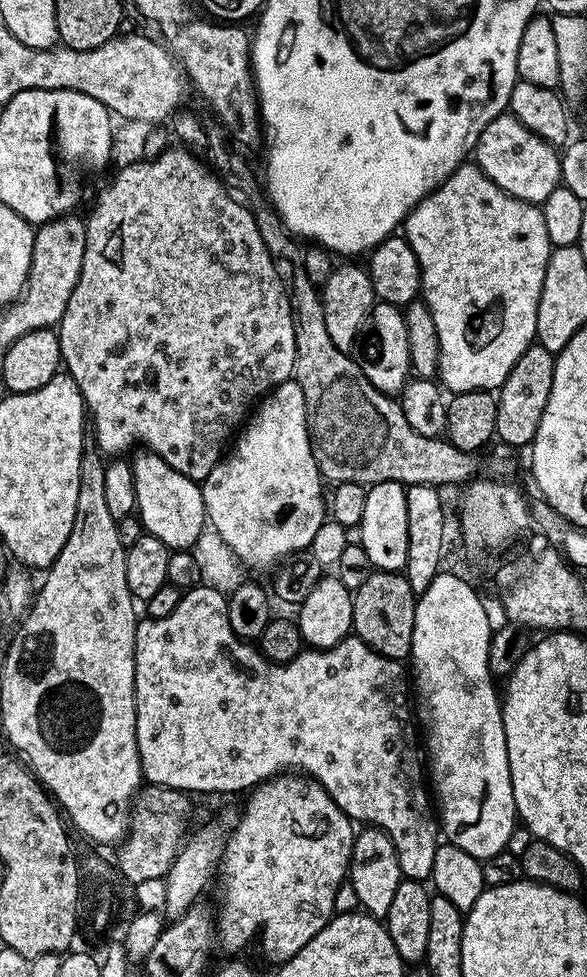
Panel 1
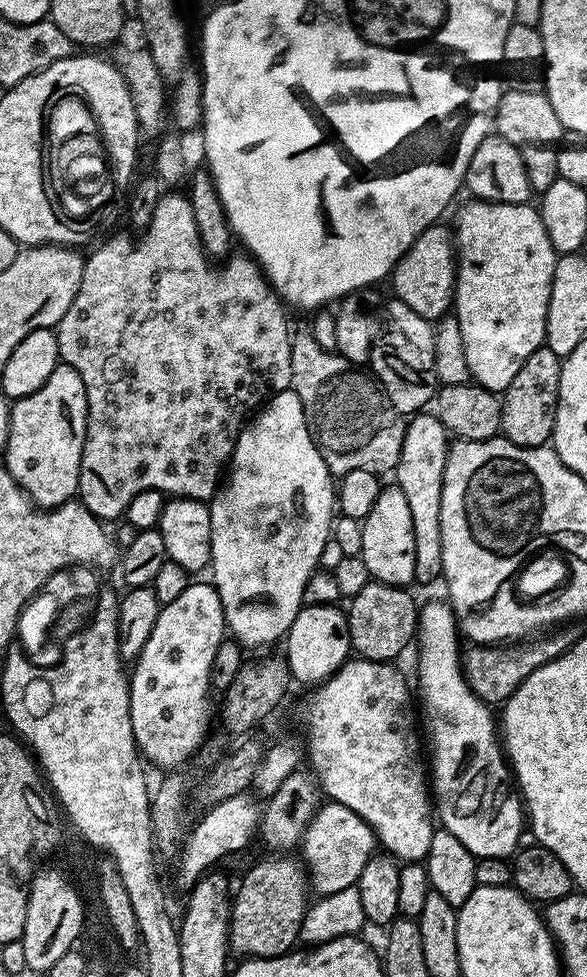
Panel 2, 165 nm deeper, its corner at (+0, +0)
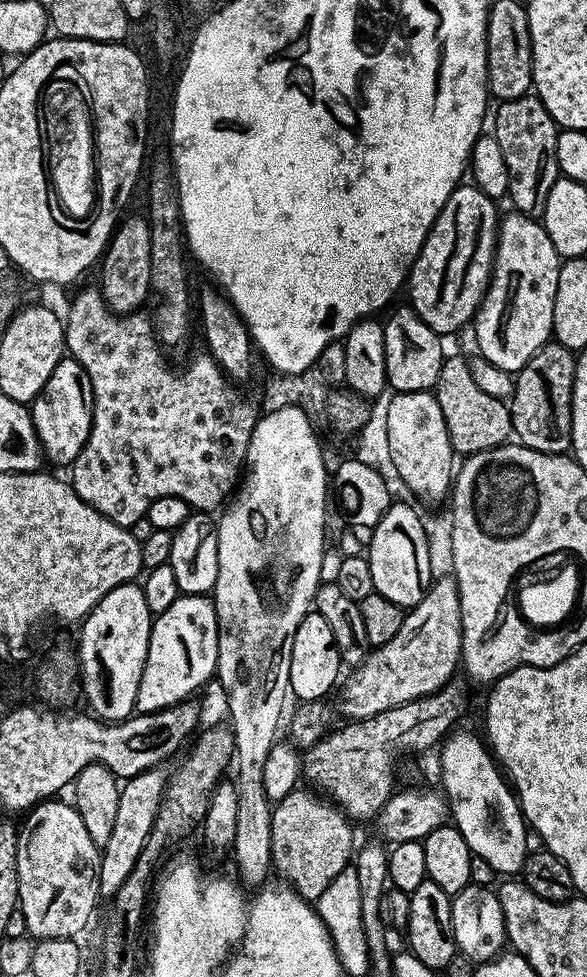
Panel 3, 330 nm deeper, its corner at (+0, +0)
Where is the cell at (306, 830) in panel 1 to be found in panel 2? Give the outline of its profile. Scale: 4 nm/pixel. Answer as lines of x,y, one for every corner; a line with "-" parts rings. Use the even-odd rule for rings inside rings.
321,803
320,809
308,823
302,841
302,863
310,881
310,888
317,897
333,896
359,881
366,862
370,862
378,848
372,827
358,818
354,810
341,804

